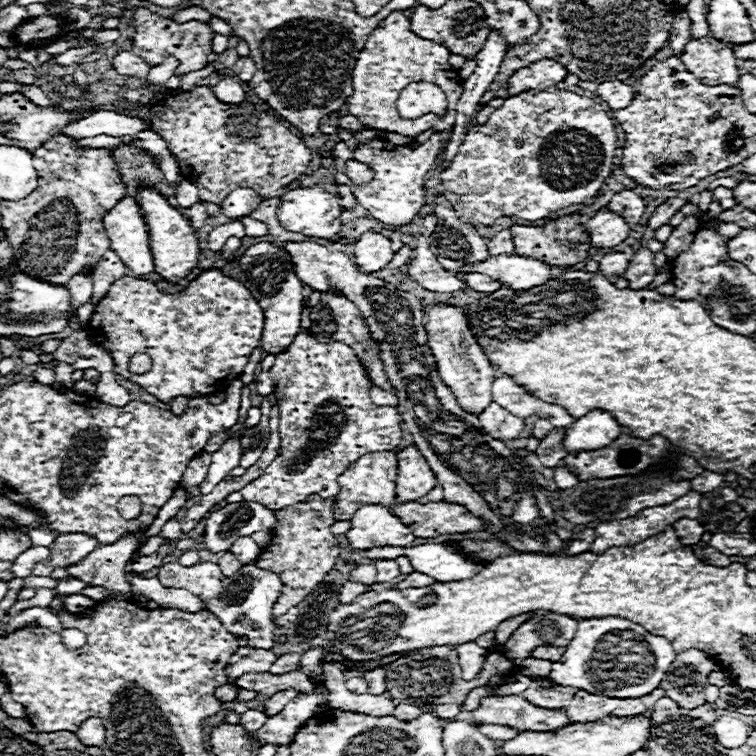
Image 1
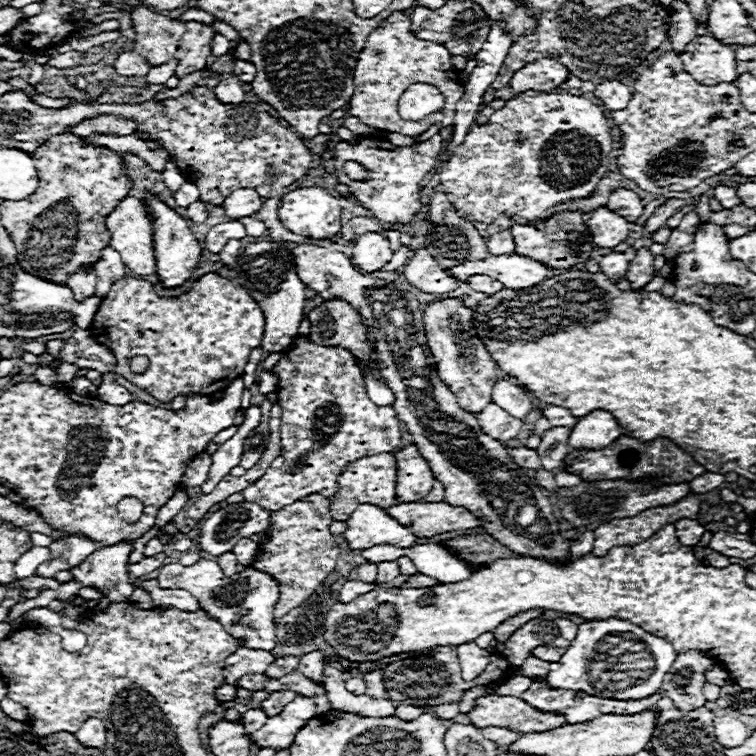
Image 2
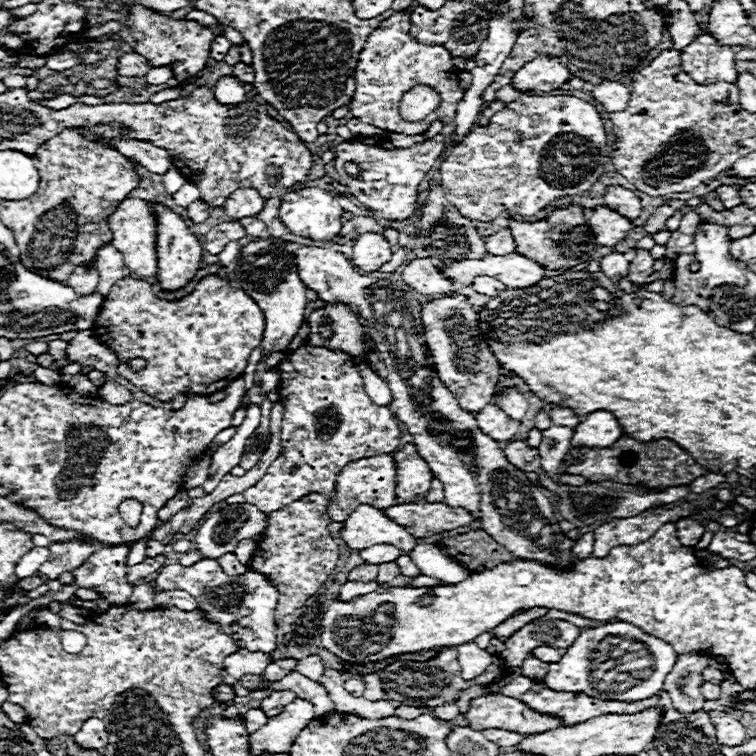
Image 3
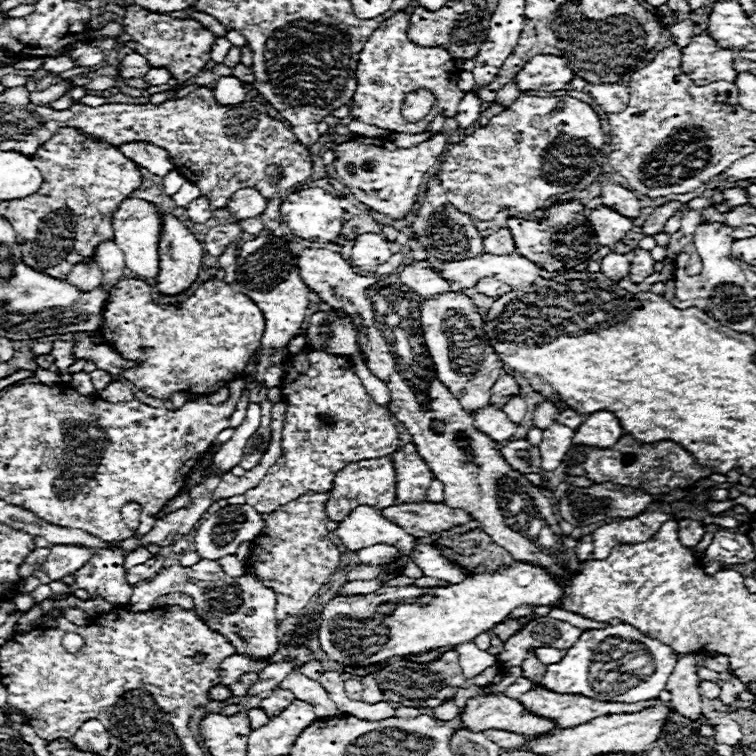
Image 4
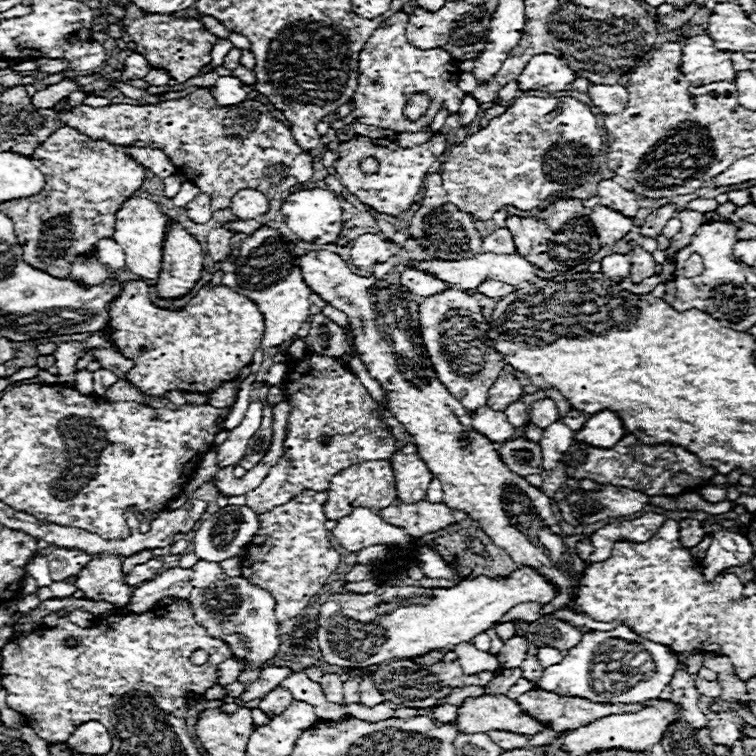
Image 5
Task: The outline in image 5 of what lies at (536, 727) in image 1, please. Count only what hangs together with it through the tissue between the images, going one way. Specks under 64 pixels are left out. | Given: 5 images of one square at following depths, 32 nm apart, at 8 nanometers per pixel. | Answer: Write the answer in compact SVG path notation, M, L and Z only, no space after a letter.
M484 694L478 698L466 698L458 706L458 730L464 734L472 732L490 732L490 730L508 730L514 734L536 734L546 726L526 716L516 700L506 696Z

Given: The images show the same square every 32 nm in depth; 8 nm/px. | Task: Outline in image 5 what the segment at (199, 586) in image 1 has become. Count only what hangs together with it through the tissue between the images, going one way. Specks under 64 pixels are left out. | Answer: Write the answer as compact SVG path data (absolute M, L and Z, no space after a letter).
M200 560L192 568L170 568L158 574L154 580L144 582L142 586L134 588L132 600L128 604L128 610L134 614L144 614L152 610L152 604L160 598L174 596L180 600L188 600L194 612L194 620L208 630L210 636L224 640L234 658L240 658L246 668L240 672L238 682L240 684L252 684L260 678L262 664L270 662L280 648L278 638L278 622L274 618L274 598L270 592L264 592L262 588L250 586L244 578L230 578L225 574L219 564L212 564L206 560Z

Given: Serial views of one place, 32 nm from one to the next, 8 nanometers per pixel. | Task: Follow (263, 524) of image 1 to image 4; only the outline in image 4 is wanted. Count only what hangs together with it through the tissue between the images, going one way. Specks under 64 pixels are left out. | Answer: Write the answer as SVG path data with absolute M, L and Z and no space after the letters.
M242 504L242 506L226 506L214 514L210 514L210 518L206 518L198 530L196 530L196 538L194 538L194 550L200 558L204 560L220 560L224 556L234 556L238 546L242 542L248 542L248 540L254 540L260 530L262 530L264 522L260 518L260 514L248 506L248 504Z

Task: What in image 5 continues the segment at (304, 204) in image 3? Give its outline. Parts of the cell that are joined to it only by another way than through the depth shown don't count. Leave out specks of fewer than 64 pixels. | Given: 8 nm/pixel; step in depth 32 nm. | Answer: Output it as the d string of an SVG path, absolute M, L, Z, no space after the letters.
M314 188L314 190L300 190L296 194L290 194L282 208L280 208L286 226L304 242L312 242L312 244L334 244L340 236L342 230L342 214L344 210L340 208L340 200L336 198L336 194L322 190L322 188Z

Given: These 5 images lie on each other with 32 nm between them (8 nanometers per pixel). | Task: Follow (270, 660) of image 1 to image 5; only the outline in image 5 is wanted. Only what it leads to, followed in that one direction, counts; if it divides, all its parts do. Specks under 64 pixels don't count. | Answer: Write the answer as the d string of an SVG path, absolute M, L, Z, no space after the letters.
M228 658L224 664L220 664L220 668L218 668L218 682L216 684L220 684L220 686L226 686L226 684L230 684L230 682L234 682L236 678L238 678L238 674L240 674L240 670L242 670L244 666L238 662L238 660L234 660L234 658Z

